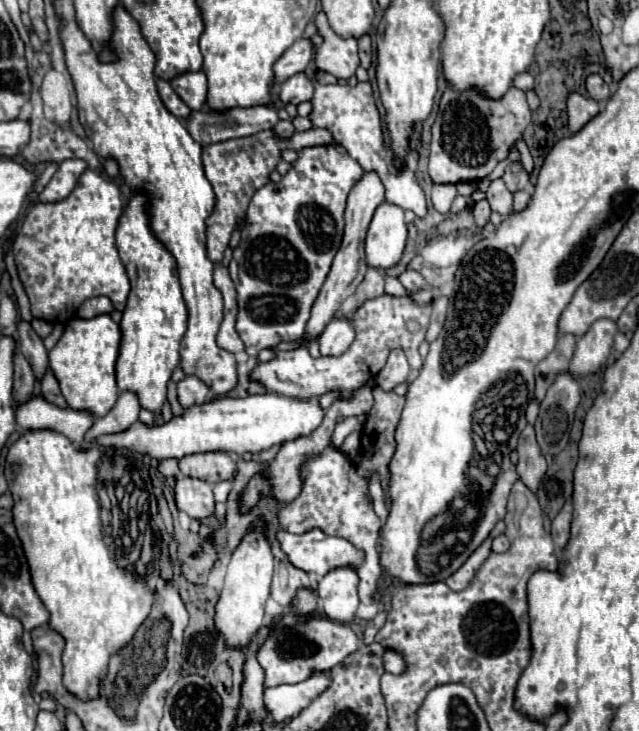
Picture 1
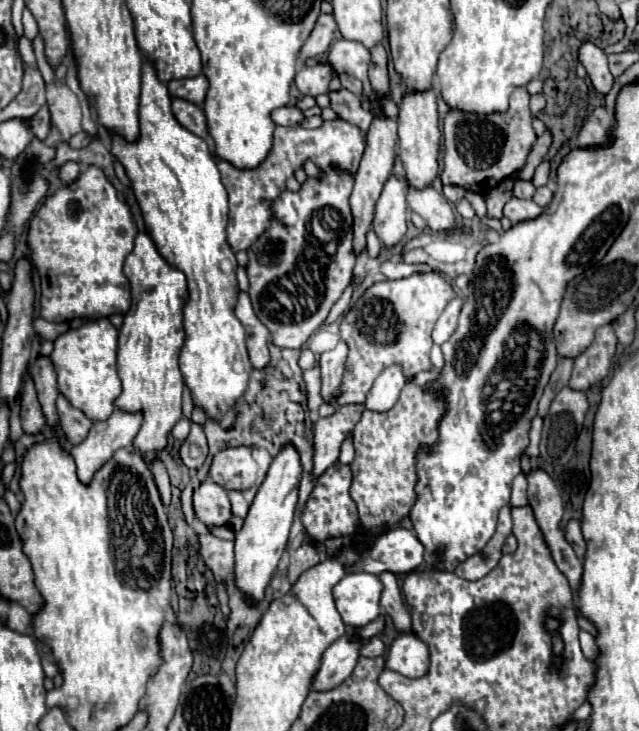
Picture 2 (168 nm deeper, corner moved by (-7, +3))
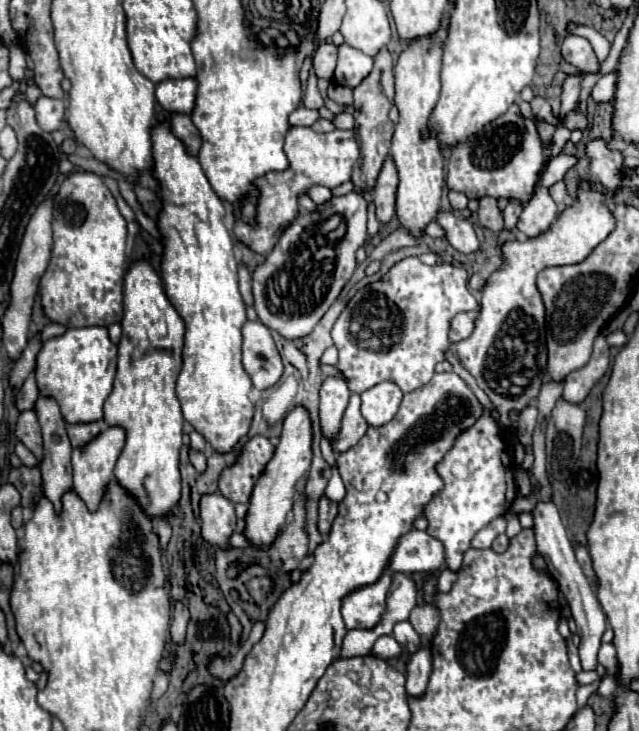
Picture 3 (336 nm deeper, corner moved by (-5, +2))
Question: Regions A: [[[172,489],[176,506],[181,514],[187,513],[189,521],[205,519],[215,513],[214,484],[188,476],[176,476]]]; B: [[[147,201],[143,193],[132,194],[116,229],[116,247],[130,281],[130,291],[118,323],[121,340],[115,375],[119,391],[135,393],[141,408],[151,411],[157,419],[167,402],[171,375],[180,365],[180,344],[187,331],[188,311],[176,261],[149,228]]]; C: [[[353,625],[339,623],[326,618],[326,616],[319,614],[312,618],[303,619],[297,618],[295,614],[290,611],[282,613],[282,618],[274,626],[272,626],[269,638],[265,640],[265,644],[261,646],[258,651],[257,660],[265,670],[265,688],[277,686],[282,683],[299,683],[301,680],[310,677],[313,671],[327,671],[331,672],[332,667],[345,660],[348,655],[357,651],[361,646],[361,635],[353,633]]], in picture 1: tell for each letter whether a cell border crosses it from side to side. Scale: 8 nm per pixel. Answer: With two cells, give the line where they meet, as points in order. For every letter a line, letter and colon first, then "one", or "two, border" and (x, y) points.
A: one
B: one
C: one

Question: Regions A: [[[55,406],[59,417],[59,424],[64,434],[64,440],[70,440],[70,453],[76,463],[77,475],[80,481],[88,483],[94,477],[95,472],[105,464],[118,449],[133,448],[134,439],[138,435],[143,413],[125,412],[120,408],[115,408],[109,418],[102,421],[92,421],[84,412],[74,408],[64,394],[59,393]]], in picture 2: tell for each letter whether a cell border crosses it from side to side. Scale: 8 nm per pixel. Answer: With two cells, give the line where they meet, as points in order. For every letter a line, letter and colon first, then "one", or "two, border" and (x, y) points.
A: two, border (93, 421), (85, 437), (78, 443), (70, 446)

